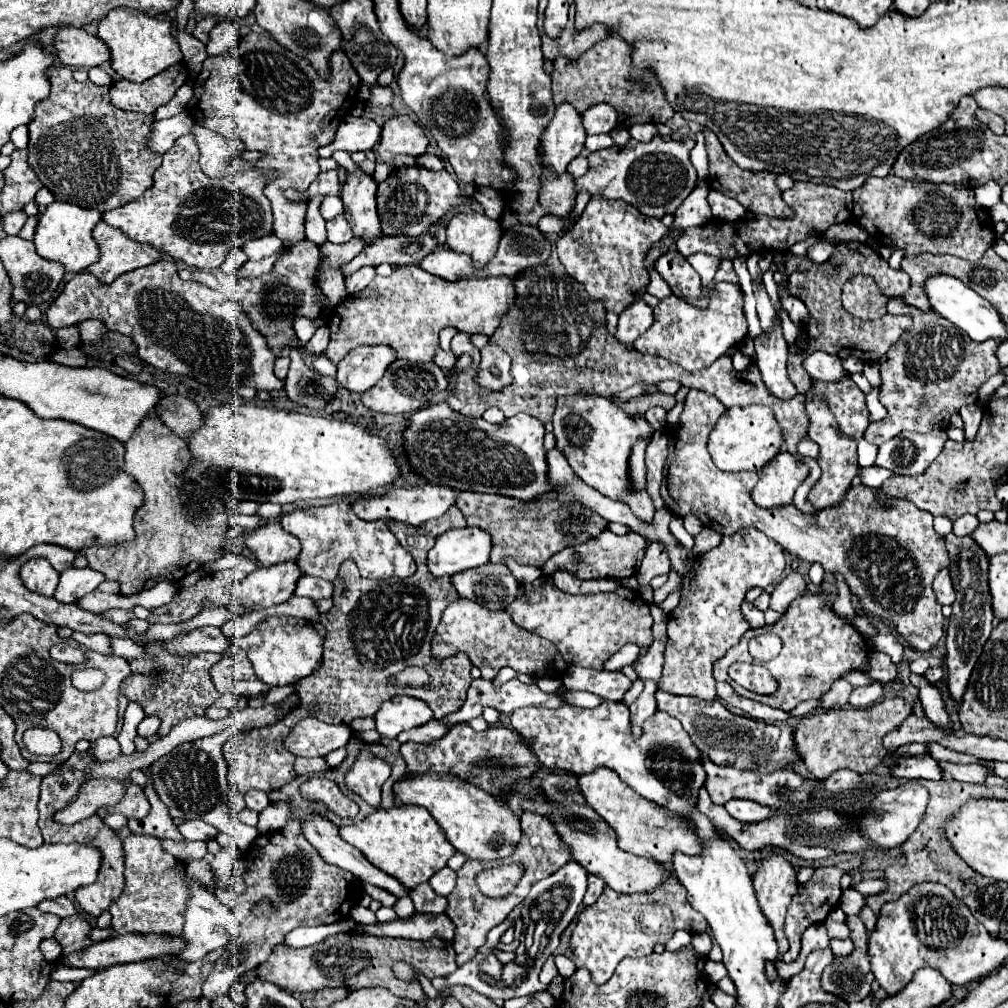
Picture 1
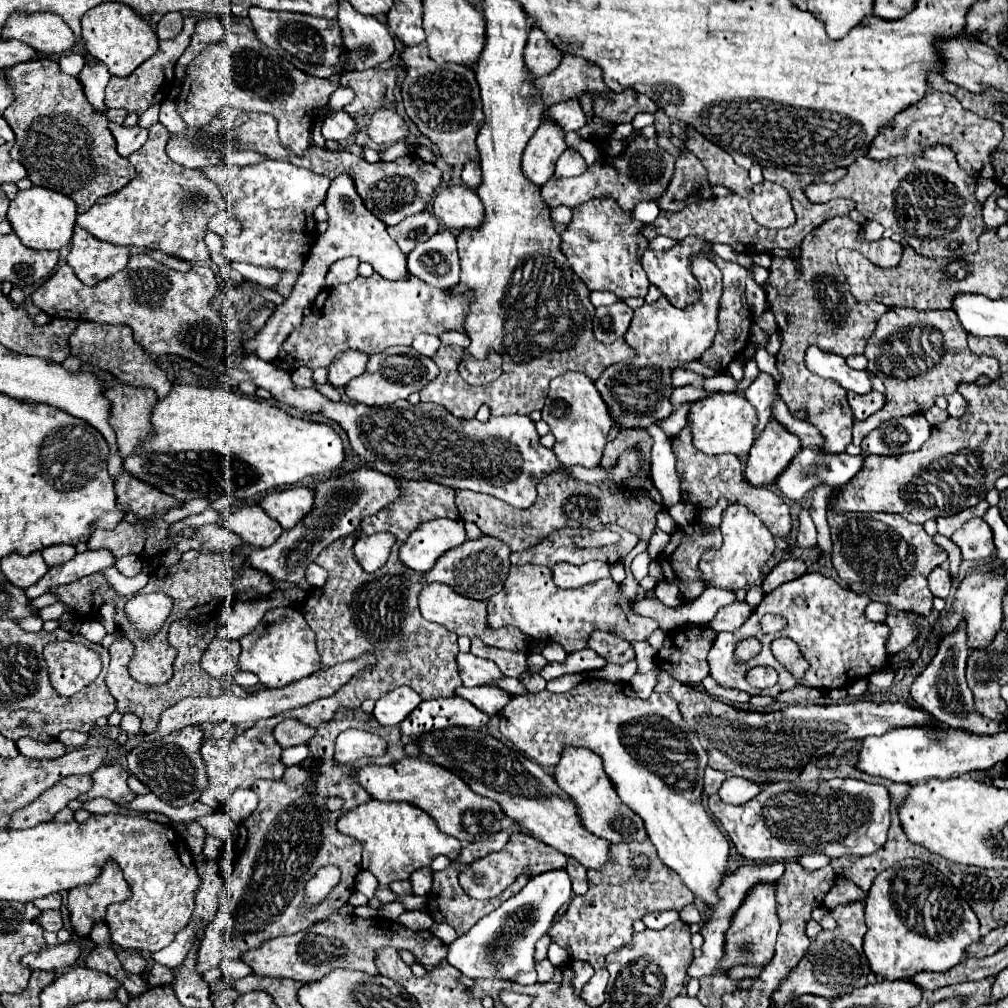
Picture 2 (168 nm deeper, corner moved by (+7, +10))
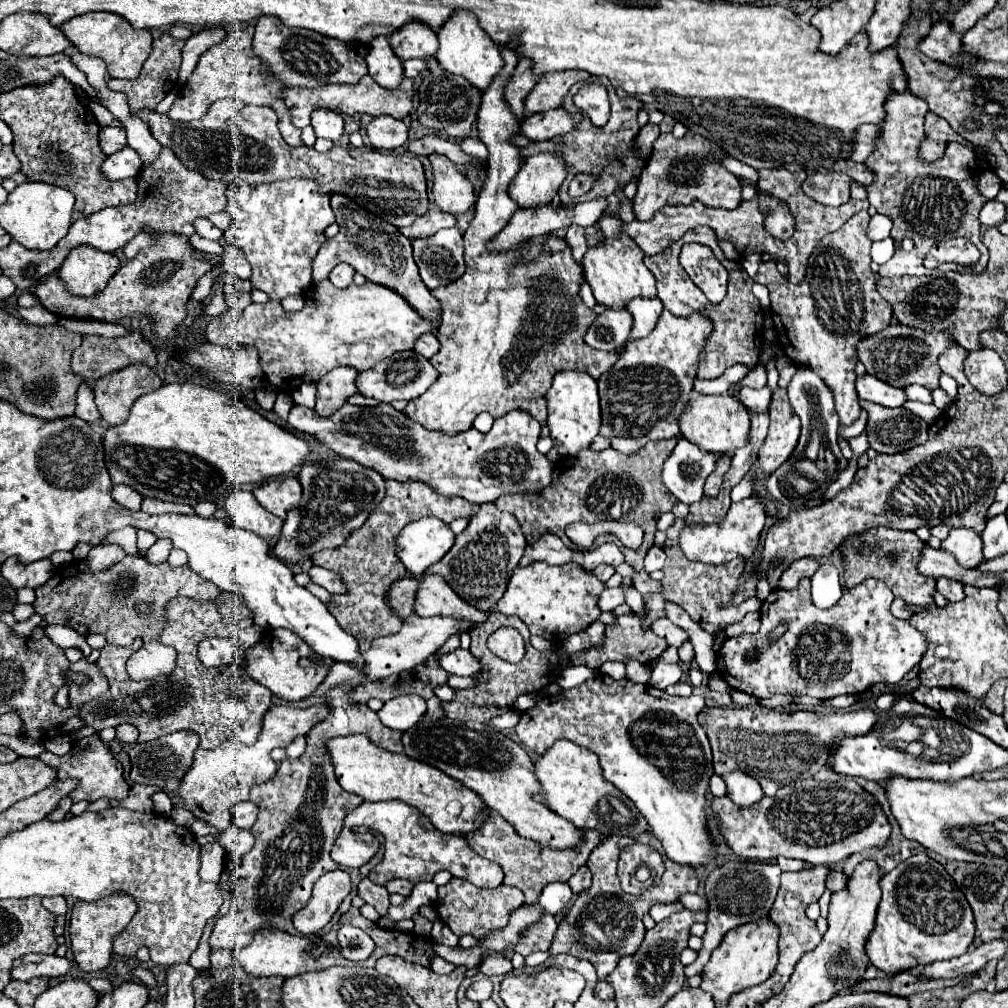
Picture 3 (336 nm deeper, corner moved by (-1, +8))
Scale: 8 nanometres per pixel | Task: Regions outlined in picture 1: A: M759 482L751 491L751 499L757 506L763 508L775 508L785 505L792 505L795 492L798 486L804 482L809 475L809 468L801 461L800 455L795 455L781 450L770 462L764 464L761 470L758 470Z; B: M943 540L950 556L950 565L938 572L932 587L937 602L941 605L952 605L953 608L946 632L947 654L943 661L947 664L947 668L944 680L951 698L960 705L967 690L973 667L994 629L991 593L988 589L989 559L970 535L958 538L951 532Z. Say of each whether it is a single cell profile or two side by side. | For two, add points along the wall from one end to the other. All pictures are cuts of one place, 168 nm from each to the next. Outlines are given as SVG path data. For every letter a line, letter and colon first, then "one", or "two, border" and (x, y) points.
A: one
B: two, border (948, 568), (949, 577), (955, 592), (955, 599), (952, 605)

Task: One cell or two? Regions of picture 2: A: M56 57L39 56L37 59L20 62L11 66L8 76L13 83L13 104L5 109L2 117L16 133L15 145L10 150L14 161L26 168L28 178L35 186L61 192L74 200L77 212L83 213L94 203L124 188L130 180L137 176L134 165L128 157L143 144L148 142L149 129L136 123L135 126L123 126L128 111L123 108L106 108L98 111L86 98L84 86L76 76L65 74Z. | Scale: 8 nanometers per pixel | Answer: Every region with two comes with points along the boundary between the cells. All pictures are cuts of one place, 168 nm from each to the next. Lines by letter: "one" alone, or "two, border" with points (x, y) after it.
A: two, border (122, 125), (112, 123), (109, 129), (115, 139), (116, 150), (121, 155), (127, 157)

